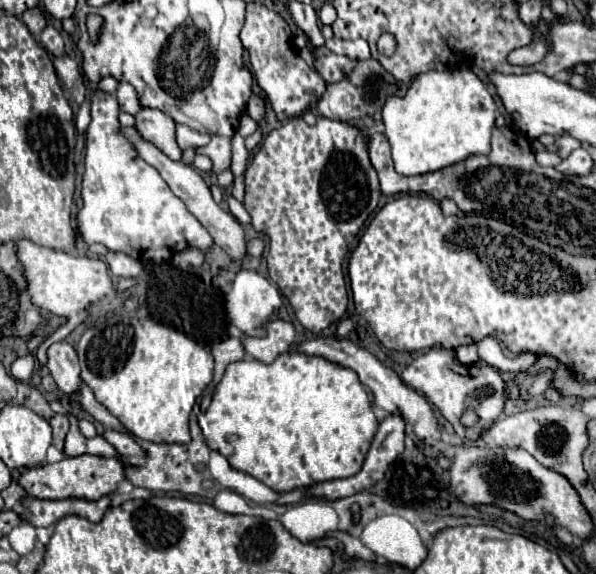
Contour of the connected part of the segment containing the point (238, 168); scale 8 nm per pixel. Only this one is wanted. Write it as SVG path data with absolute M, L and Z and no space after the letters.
M235 134L233 140L231 140L231 168L235 172L243 172L249 164L249 152L243 144L243 136Z

